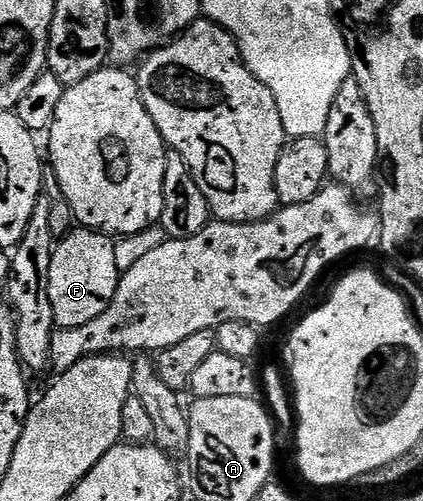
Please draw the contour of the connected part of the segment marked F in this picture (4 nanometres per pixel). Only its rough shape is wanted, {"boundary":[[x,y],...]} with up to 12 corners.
{"boundary":[[74,228],[54,245],[47,296],[60,329],[107,312],[114,239]]}

